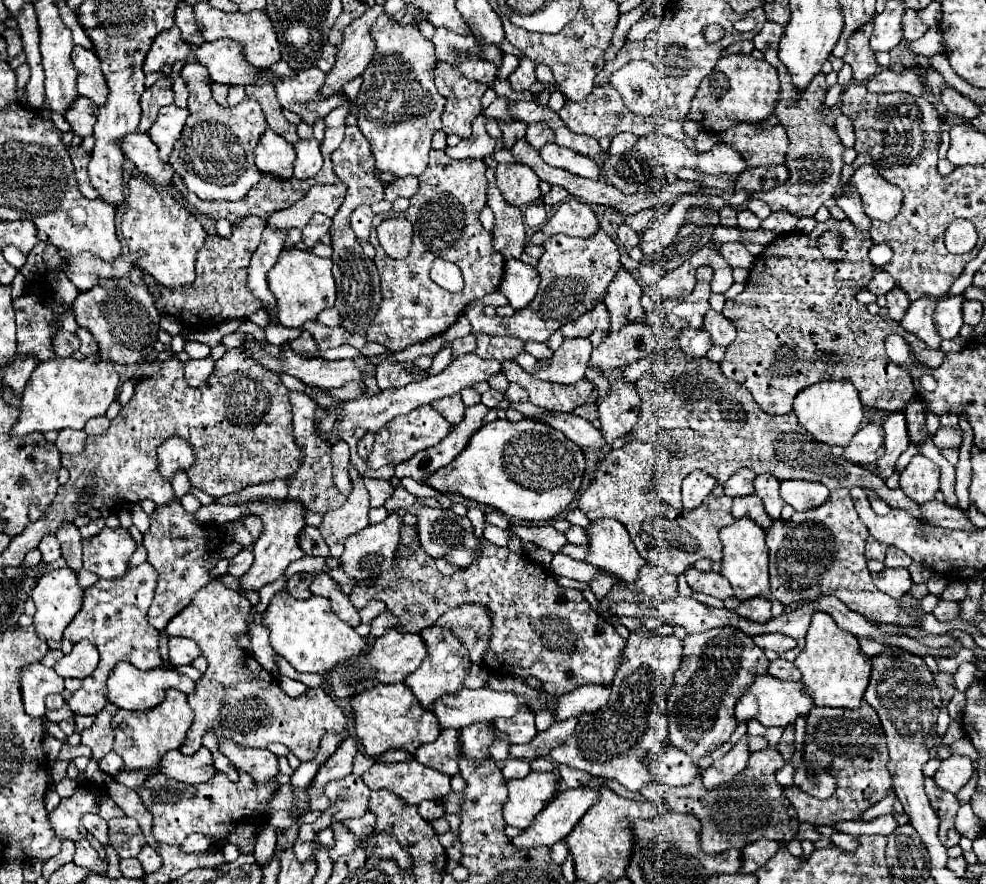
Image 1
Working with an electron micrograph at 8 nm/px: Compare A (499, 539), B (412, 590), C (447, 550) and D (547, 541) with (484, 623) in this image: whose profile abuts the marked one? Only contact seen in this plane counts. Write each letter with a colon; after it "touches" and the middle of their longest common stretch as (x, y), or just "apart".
A: apart
B: touches (489, 616)
C: apart
D: apart

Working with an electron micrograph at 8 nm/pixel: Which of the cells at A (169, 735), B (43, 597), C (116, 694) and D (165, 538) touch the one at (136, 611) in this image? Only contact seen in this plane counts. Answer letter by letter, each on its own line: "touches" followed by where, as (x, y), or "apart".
A: apart
B: touches (75, 614)
C: touches (130, 663)
D: touches (153, 596)

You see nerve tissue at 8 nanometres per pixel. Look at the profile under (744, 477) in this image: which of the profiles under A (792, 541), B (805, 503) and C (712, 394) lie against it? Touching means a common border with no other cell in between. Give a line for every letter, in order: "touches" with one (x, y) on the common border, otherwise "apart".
A: apart
B: apart
C: touches (741, 468)

